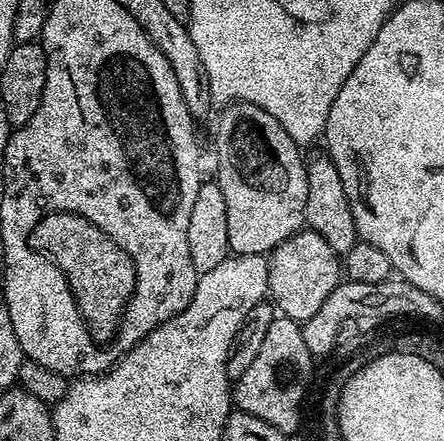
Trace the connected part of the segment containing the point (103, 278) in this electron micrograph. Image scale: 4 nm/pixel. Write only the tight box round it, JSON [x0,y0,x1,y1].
[28,212,135,343]

